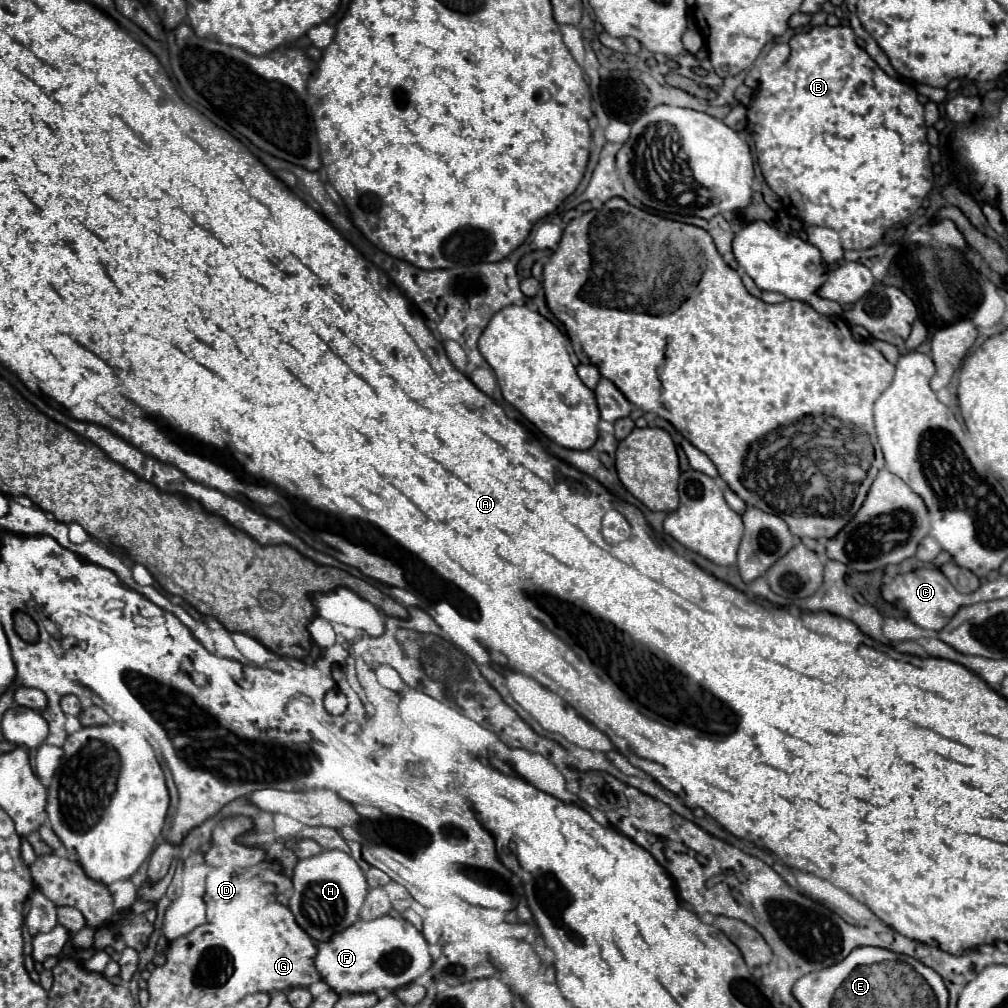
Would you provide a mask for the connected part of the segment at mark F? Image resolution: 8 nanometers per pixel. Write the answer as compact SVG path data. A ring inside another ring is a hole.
M389 915L371 921L359 919L345 931L335 933L329 941L317 941L315 947L315 969L319 971L323 981L339 995L395 991L397 987L421 977L433 961L423 935L409 921Z

